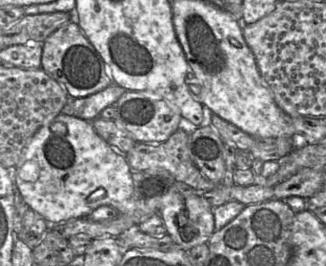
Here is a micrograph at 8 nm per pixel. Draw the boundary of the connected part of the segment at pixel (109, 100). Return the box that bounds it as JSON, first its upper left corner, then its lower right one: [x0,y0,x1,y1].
[62,82,126,121]

